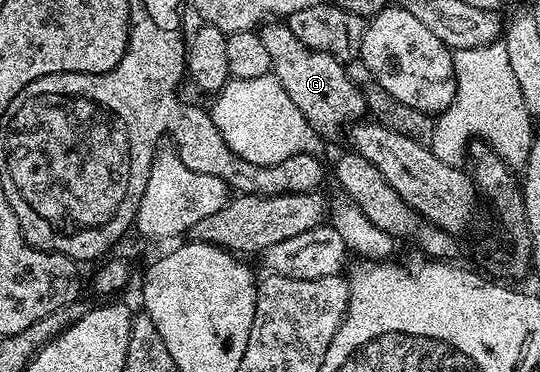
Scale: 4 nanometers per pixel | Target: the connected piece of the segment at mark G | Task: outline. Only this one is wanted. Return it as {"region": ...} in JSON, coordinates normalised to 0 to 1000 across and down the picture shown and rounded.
{"region":[[[496,56],[478,75],[478,86],[498,140],[509,212],[528,239],[528,250],[535,250],[543,282],[557,293],[565,325],[593,366],[620,363],[635,339],[656,336],[674,317],[680,277],[644,207],[637,172],[609,142],[572,132],[565,110],[554,110],[543,94],[530,59]]]}

